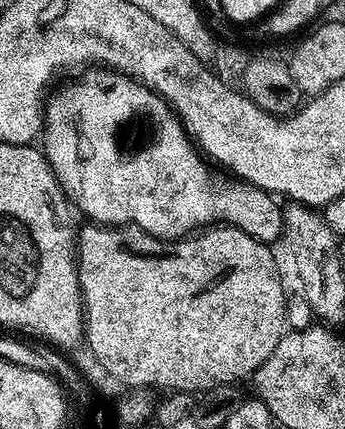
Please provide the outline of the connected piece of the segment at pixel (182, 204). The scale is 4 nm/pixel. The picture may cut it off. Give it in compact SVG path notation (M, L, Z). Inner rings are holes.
M97 69L92 73L86 74L85 80L82 83L77 83L73 87L66 89L62 95L57 96L53 104L48 104L47 112L43 117L43 140L45 139L45 147L43 146L43 154L49 160L49 166L57 175L57 182L61 184L65 194L72 206L78 212L82 211L85 215L90 215L90 220L93 220L99 225L132 225L141 227L147 233L151 233L157 239L180 239L190 233L196 232L198 229L204 228L206 225L232 225L240 229L243 233L253 235L260 243L274 244L280 237L281 231L284 228L284 221L282 219L283 207L274 196L269 192L259 189L254 183L246 183L238 181L236 178L229 177L229 180L223 181L216 179L215 176L209 173L210 164L203 158L202 152L195 146L192 138L181 126L181 120L173 114L172 107L161 98L160 95L155 94L154 91L147 87L141 86L136 79L128 75L119 75L116 72L111 72L107 69ZM132 115L146 115L149 118L149 123L153 126L153 140L146 145L142 151L137 151L134 155L128 155L125 151L120 151L117 148L117 134L121 131L121 126L128 121Z

